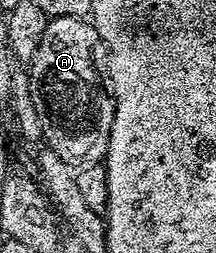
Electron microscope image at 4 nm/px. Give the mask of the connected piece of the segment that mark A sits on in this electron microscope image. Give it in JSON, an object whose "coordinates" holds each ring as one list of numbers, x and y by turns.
{"coordinates":[[53,16,42,34,42,42,30,62,32,77,32,97,34,110,38,110,38,119,42,121,42,134,47,147,62,158,73,170,79,170,85,164,99,164,110,146,110,130,114,126,116,99,110,94,106,83,105,68,108,63,108,51,92,25,91,19,83,16]]}

